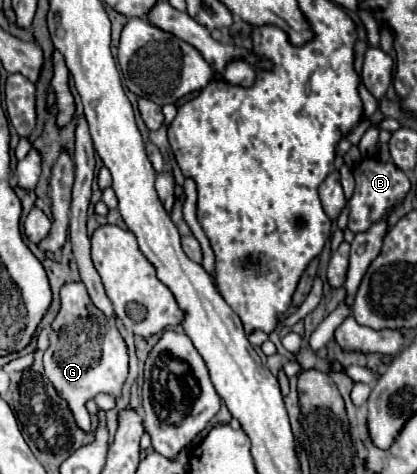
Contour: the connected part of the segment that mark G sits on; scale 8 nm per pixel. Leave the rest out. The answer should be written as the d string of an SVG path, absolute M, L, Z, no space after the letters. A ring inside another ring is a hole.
M68 283L60 289L60 311L58 311L56 319L52 321L50 345L44 351L42 363L44 363L44 375L50 379L52 387L58 391L58 395L68 403L76 425L86 433L92 431L92 419L86 409L86 403L90 399L94 399L98 393L108 393L112 397L122 395L122 387L128 377L126 343L124 343L122 335L118 333L118 329L114 327L114 323L110 323L102 315L102 311L98 311L94 307L94 303L90 301L86 287L82 283ZM94 325L106 325L106 333L108 333L108 335L102 335L98 357L94 355L94 351L92 351L92 355L86 355L84 351L80 351L80 337L84 335L90 339L90 335L94 333L94 329L92 329Z

